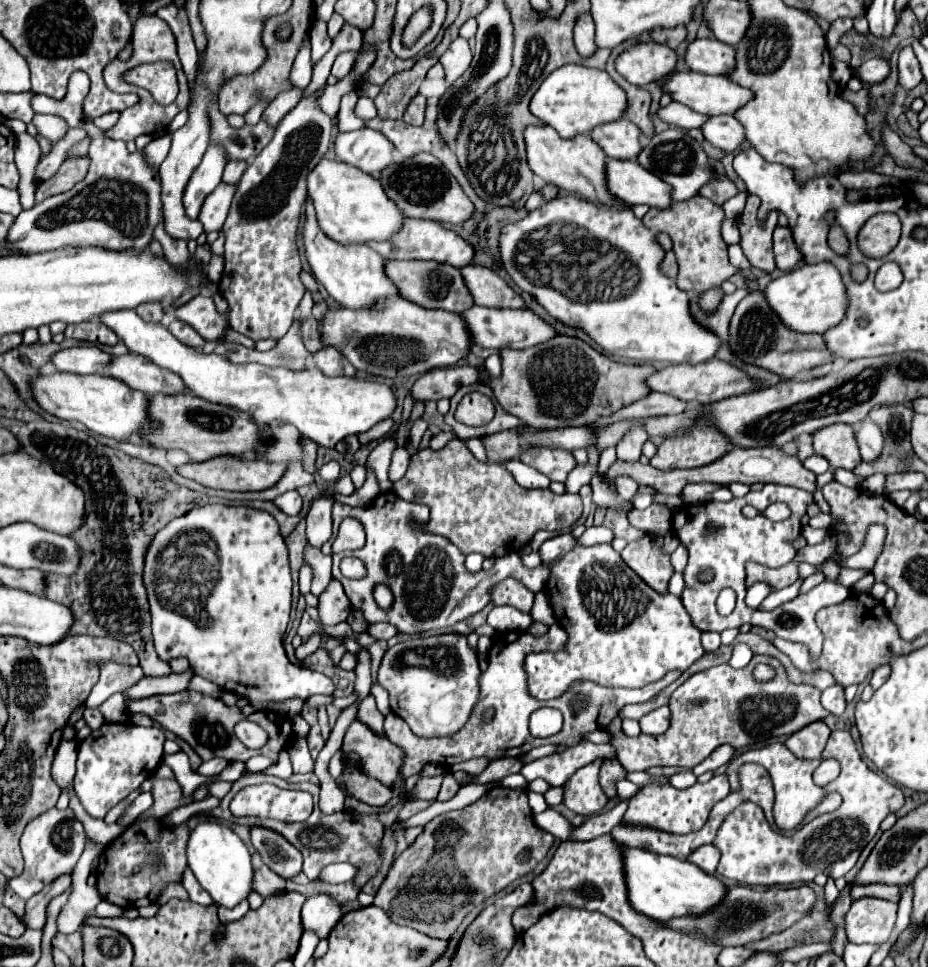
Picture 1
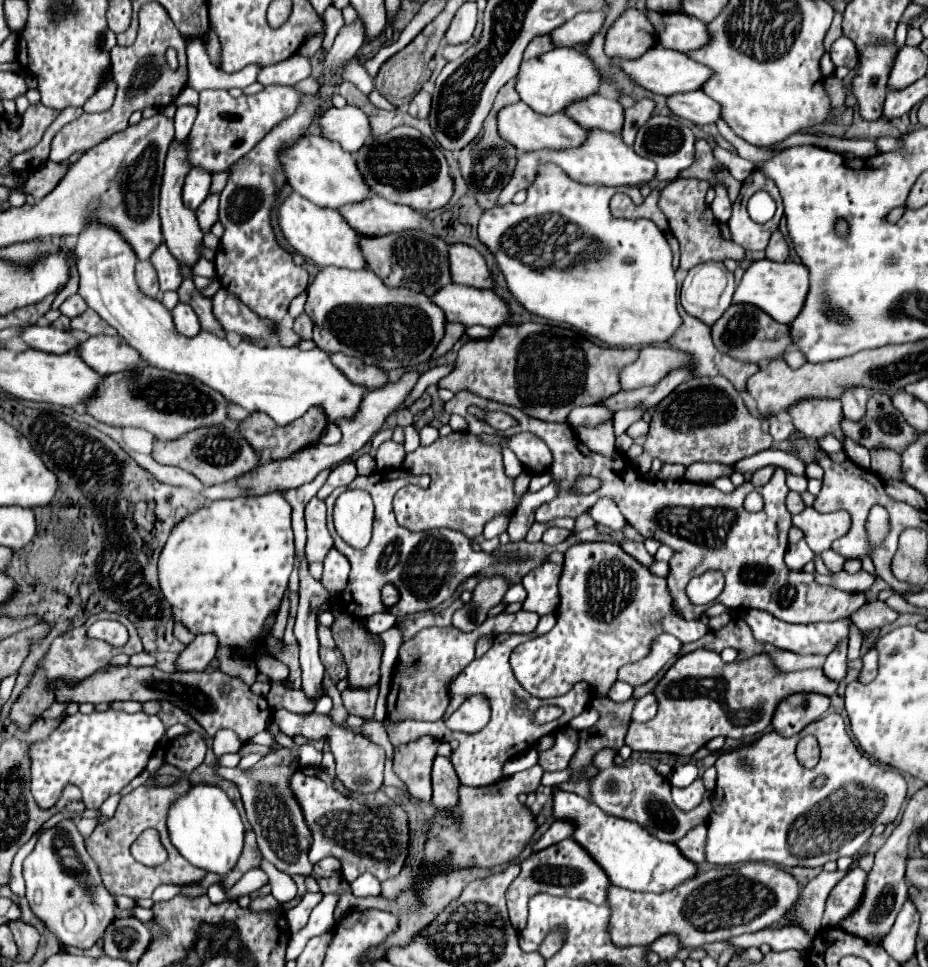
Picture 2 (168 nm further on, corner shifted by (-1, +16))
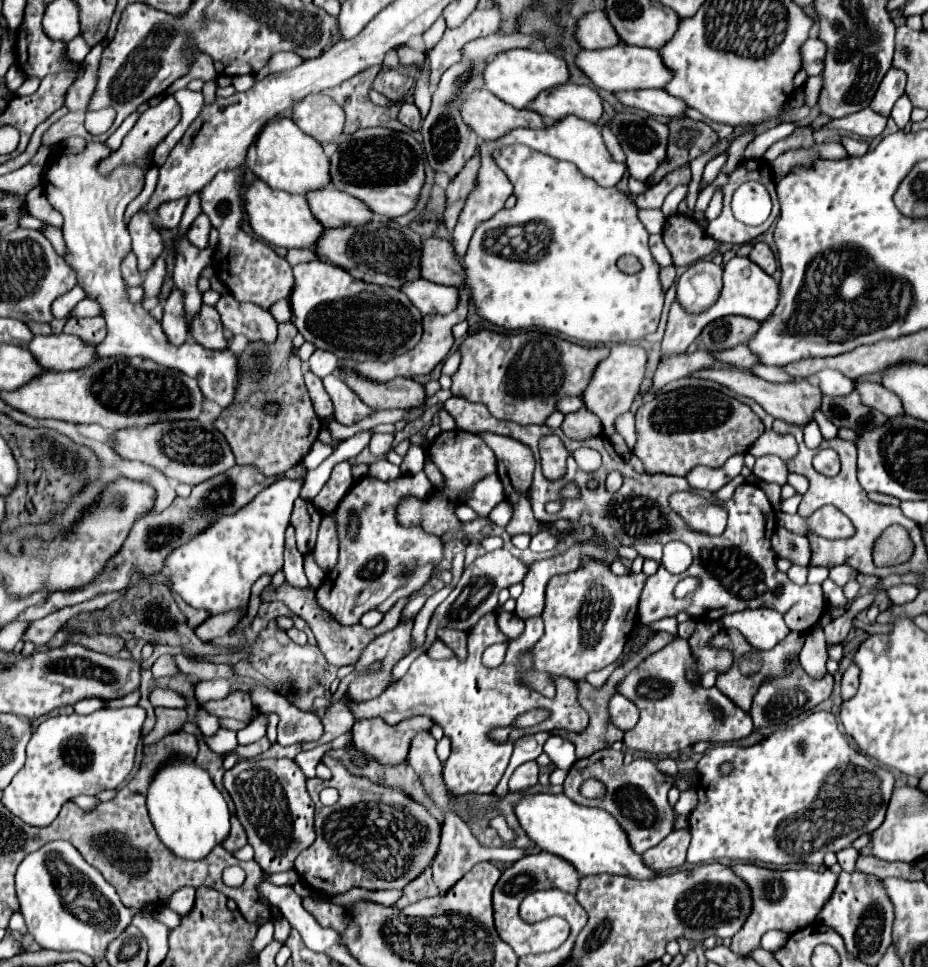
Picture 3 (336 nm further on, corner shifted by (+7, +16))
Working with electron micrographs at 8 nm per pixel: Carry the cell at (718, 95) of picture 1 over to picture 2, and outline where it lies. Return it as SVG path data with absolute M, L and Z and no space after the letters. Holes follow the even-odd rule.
M654 46L648 50L648 54L640 56L638 60L632 62L620 62L620 68L640 86L644 86L646 90L652 90L656 94L664 94L664 96L674 96L680 92L694 92L694 90L702 90L702 86L714 76L714 70L710 70L708 66L692 60L690 56L686 56L684 52L676 52L676 50L668 50L662 46Z

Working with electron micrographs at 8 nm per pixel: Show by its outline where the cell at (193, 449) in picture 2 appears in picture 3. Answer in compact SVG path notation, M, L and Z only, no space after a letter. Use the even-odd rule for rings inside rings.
M168 420L146 428L124 428L114 432L114 450L124 460L138 460L164 472L166 478L196 486L220 472L232 468L234 456L224 436L212 426L200 426L196 420Z

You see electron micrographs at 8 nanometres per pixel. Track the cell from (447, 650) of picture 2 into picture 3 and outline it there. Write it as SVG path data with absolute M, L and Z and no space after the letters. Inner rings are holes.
M436 640L434 646L428 650L428 656L432 656L432 658L448 658L448 656L454 656L454 652L448 646L444 646L440 640Z

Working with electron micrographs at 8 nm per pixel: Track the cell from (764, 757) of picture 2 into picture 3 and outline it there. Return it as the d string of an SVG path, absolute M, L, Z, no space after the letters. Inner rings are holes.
M814 712L808 718L796 722L792 728L772 732L768 738L764 738L762 742L758 742L754 746L746 746L746 748L740 748L740 746L710 746L698 762L698 774L700 774L700 782L696 786L698 806L688 816L688 826L690 826L690 834L692 834L692 842L690 842L690 848L688 848L688 862L690 864L704 864L728 859L745 864L746 860L752 860L750 863L763 864L822 864L822 858L824 858L826 852L840 852L842 848L852 846L852 842L858 836L874 832L884 822L884 812L886 812L890 794L894 790L892 772L884 766L878 766L874 760L870 760L868 756L862 756L856 748L852 748L848 744L846 736L838 730L838 722L836 722L834 714L830 714L830 712ZM724 762L732 764L730 774L724 774L720 770L720 766ZM838 766L848 766L848 778L828 778L832 774L832 770L836 770Z

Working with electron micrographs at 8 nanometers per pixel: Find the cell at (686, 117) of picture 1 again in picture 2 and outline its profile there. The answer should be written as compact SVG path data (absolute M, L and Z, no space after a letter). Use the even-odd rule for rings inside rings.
M646 98L646 100L640 100L640 102L636 102L632 108L628 108L628 110L626 110L626 122L624 122L622 140L624 140L628 146L632 146L632 144L634 144L636 130L638 130L638 128L642 128L642 126L650 120L650 116L652 116L654 108L656 108L656 104L654 104L652 100L648 100L648 98Z

